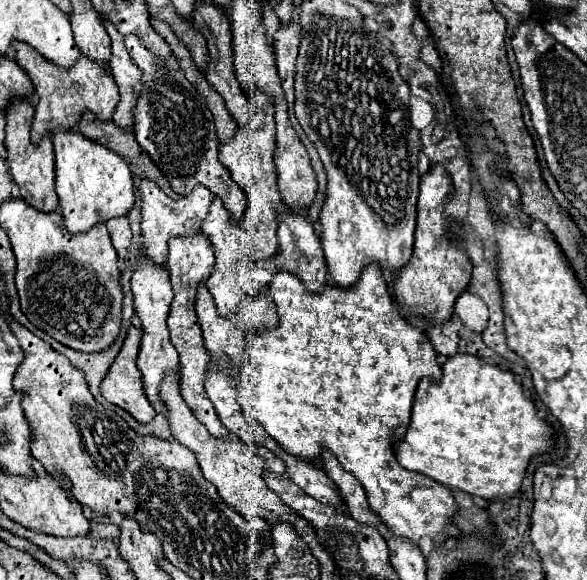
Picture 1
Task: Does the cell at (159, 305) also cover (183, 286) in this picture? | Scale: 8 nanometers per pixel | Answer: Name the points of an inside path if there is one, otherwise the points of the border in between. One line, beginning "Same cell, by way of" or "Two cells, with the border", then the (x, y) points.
Two cells, with the border (166, 268), (172, 290), (174, 291), (167, 325), (170, 340), (179, 354), (180, 373), (178, 374)

